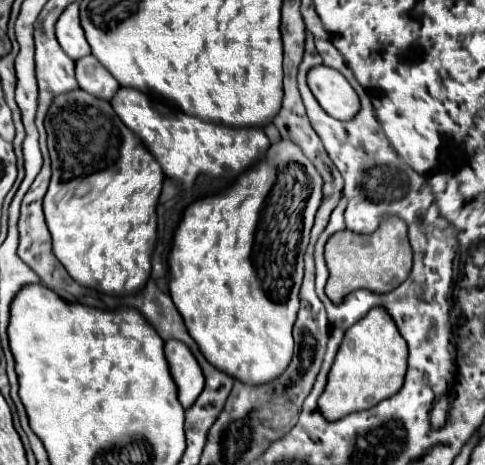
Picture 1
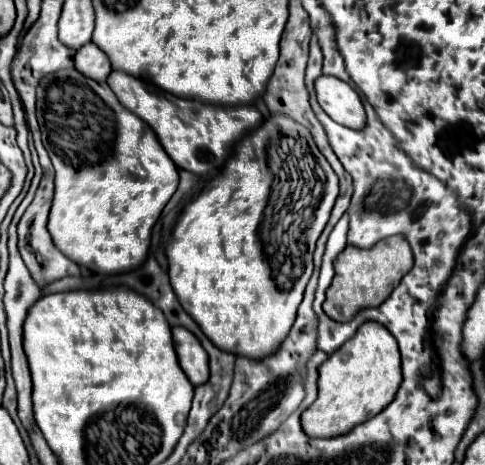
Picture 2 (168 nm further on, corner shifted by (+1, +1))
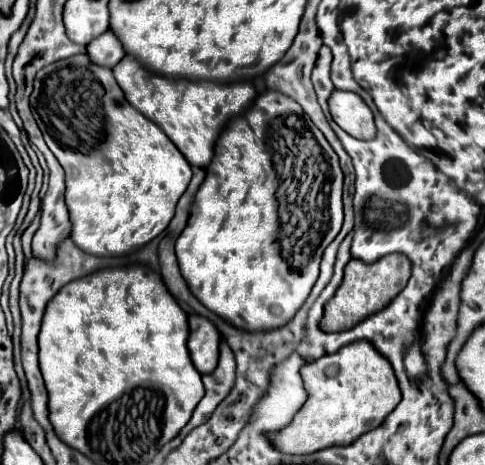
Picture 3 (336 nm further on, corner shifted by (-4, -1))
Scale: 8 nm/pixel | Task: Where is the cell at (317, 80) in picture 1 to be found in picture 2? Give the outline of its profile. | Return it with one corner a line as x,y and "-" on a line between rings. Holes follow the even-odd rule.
321,75
315,79
315,93
319,105
333,121
351,129
365,127
363,103
349,83
337,77

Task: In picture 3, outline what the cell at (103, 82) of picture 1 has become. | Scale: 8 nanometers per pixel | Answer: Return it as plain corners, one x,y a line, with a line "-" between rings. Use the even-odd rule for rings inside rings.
110,29
104,31
104,35
92,39
92,43
86,47
86,53
96,65
102,65
102,67
114,67
126,55
120,39

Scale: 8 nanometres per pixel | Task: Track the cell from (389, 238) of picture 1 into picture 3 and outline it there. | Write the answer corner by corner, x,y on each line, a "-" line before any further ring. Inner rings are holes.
392,253
376,263
364,263
360,259
350,259
344,271
344,279
334,293
334,297
324,305
324,317
320,319
320,329
326,333
352,329
356,323
364,321
364,317
382,311
408,283
410,279
410,263
406,255

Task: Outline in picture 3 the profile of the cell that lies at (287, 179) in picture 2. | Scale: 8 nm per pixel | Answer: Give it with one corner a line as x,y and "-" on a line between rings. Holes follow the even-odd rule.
268,89
256,97
256,103
252,103
252,107
244,115
240,115
240,119
232,119
232,123
228,123
228,127
224,129
224,135
220,135
220,139
216,139
214,157
212,157
212,163
206,167
206,177
194,197
188,225
176,241
176,255
178,255
182,277
188,281
190,291
210,311
214,311
216,315
224,317
228,323
232,323
240,329
268,331
268,329
276,329
276,327
288,323
288,319
292,319
292,315
302,307
302,303
310,295
312,285
318,279
320,257
322,257
324,249
340,233
340,227
342,227
342,169
338,165
338,155
328,145
322,131
308,119
308,115
304,115
304,109
294,99
290,99
288,95
284,95
280,91

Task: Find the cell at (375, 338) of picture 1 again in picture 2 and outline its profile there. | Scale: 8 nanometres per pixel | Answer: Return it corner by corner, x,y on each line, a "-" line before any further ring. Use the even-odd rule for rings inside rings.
365,321
357,333
319,367
319,397
301,415
303,431
309,437
335,437
347,433
351,427
375,417
387,407
401,381
401,357
395,337
377,321

